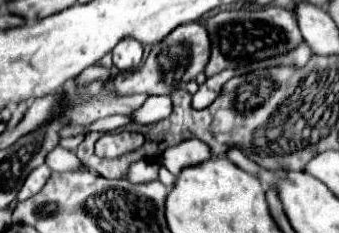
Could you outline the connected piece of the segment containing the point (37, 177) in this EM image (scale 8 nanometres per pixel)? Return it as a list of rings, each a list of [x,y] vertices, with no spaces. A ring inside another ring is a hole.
[[[46,165],[36,167],[36,169],[26,177],[26,181],[24,181],[24,185],[22,185],[20,193],[18,193],[18,201],[24,201],[24,199],[32,197],[34,193],[38,193],[38,191],[44,187],[46,179],[50,177],[50,173],[52,173],[52,171],[50,171]]]

